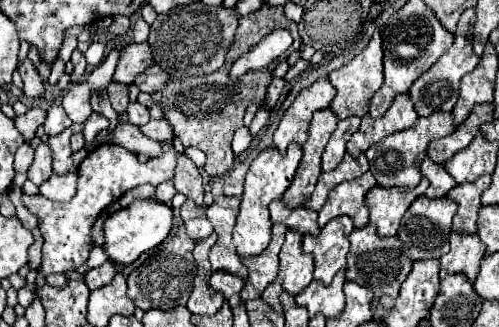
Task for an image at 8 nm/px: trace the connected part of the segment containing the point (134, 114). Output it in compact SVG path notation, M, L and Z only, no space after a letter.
M132 102L128 108L126 108L126 114L128 114L128 122L134 124L134 126L142 126L150 120L150 112L146 106L138 104L138 102Z

